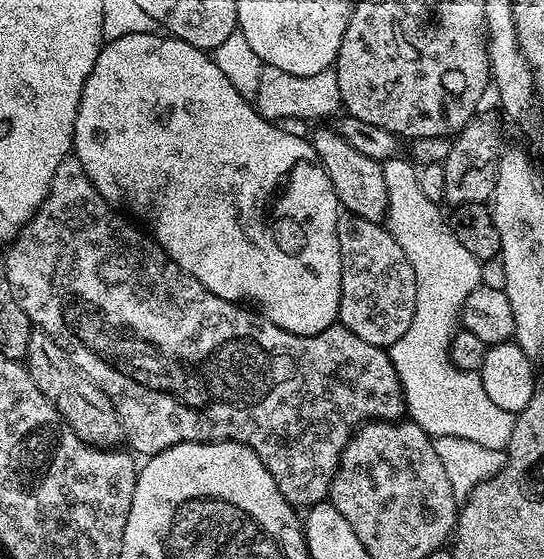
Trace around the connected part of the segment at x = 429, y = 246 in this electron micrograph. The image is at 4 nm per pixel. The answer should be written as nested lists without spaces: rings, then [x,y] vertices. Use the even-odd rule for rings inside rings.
[[[402,158],[385,160],[382,163],[382,172],[388,191],[384,226],[396,245],[404,249],[404,257],[408,257],[408,265],[412,265],[412,273],[416,277],[416,301],[412,321],[408,329],[404,329],[404,335],[388,348],[392,365],[400,377],[402,395],[406,399],[406,415],[409,422],[420,425],[420,429],[424,429],[431,437],[464,438],[465,441],[486,447],[488,451],[503,450],[512,437],[516,415],[505,412],[488,399],[480,375],[474,379],[478,371],[465,371],[450,360],[450,342],[454,340],[460,327],[462,302],[472,289],[482,283],[483,264],[472,253],[468,253],[468,249],[464,249],[460,241],[456,241],[447,216],[445,219],[441,209],[426,196],[421,181],[417,179],[418,171],[413,167],[415,164],[409,158]]]

